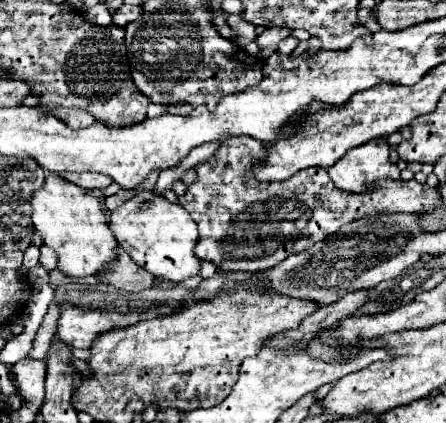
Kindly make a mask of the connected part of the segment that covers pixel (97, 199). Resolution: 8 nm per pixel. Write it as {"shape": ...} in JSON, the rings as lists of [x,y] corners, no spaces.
{"shape":[[[50,174],[40,190],[32,194],[32,224],[58,256],[58,270],[70,278],[100,276],[118,260],[120,246],[110,230],[110,210],[104,204],[106,196],[100,190],[84,190]]]}

